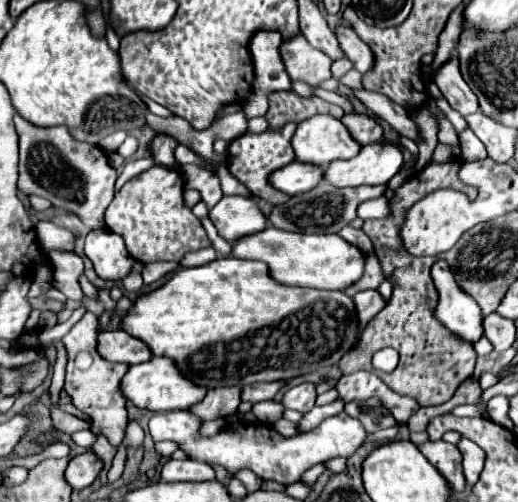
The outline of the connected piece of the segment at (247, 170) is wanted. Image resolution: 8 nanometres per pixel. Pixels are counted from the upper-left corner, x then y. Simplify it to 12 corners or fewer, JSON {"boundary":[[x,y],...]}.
{"boundary":[[295,124],[235,138],[227,168],[273,206],[289,200],[269,186],[293,162]]}

